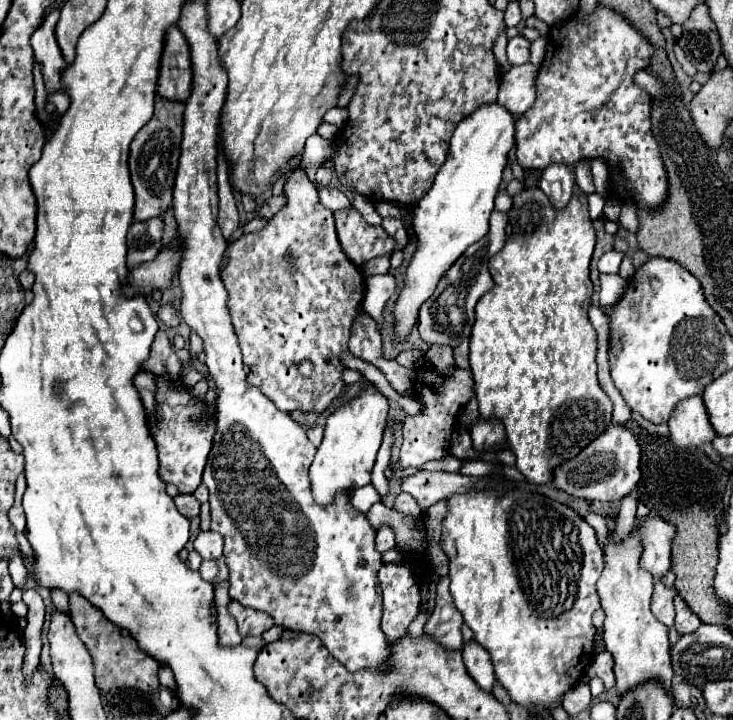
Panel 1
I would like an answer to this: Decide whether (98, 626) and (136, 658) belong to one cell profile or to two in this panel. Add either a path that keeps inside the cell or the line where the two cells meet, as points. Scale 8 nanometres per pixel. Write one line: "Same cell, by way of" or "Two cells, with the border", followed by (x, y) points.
Same cell, by way of (119, 640)

